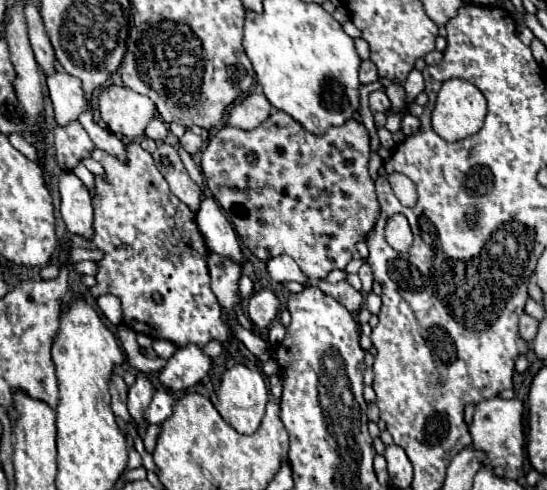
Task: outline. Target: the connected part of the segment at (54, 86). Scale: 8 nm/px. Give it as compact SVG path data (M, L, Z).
M57 71L53 77L47 77L49 97L55 107L55 119L59 125L67 125L69 121L75 121L79 113L85 109L85 97L81 89L81 81L77 77Z

